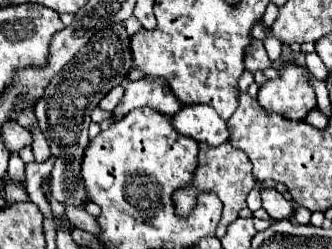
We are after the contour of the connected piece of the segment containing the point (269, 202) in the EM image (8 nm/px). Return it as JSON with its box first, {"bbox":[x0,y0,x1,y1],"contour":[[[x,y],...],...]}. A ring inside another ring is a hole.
{"bbox":[262,188,296,220],"contour":[[[262,188],[262,204],[264,204],[264,210],[270,214],[272,220],[292,220],[294,210],[296,210],[296,204],[286,200],[276,190],[264,190]]]}

